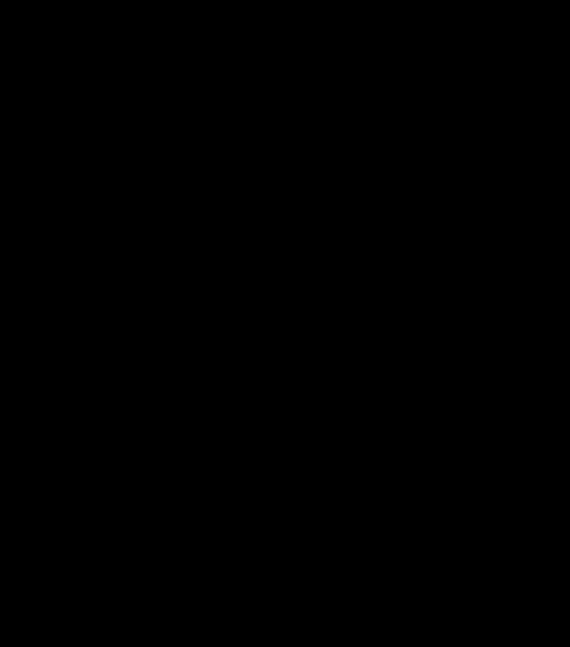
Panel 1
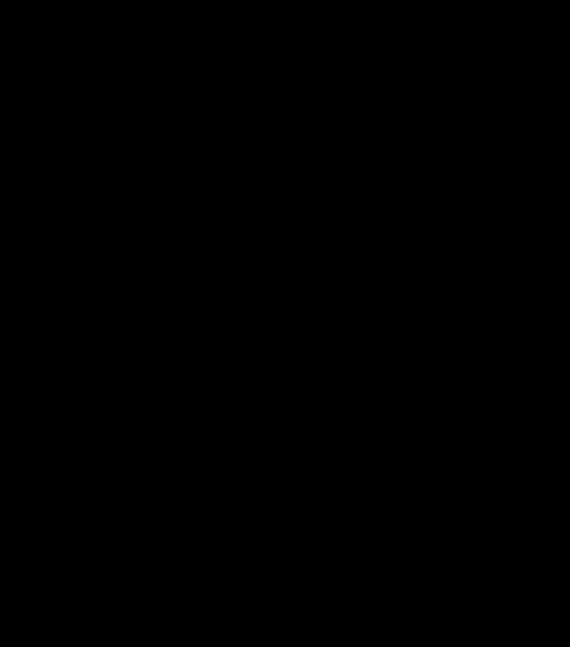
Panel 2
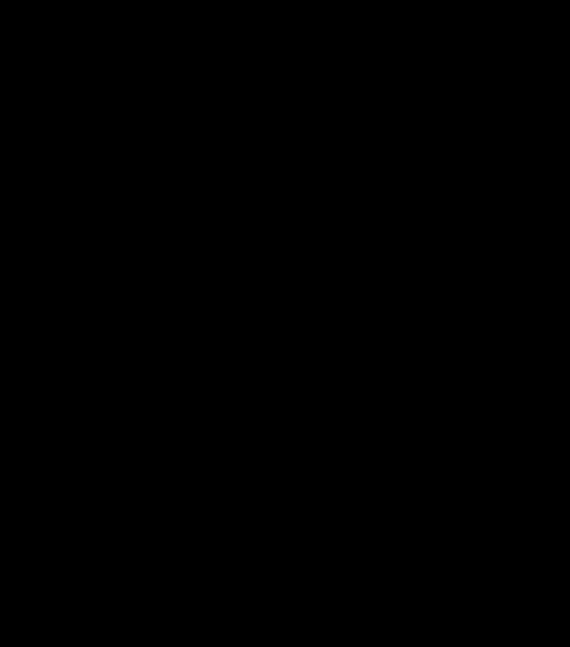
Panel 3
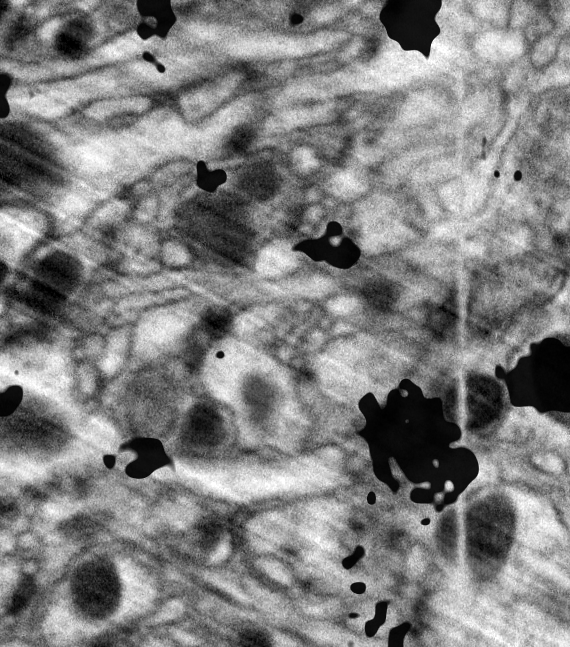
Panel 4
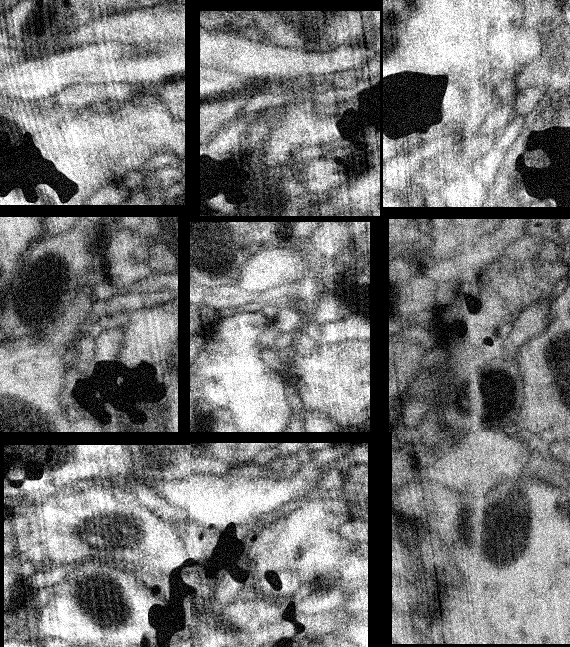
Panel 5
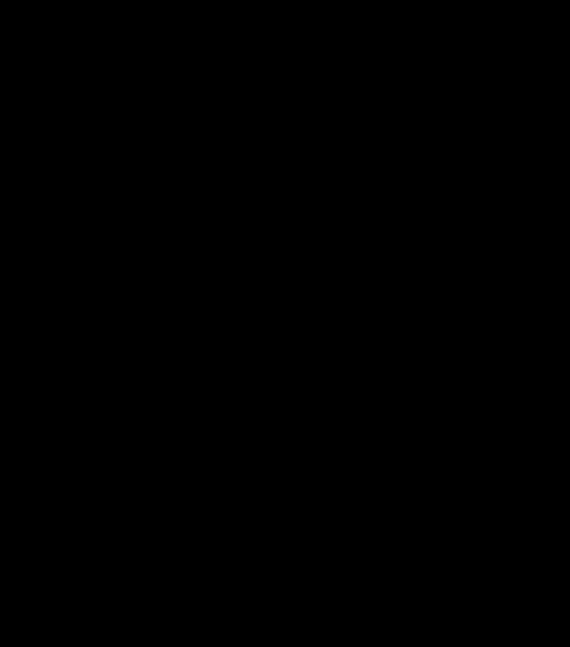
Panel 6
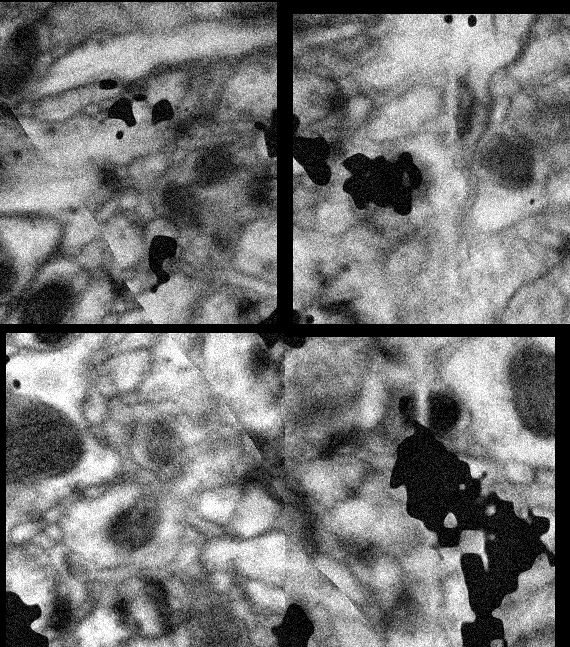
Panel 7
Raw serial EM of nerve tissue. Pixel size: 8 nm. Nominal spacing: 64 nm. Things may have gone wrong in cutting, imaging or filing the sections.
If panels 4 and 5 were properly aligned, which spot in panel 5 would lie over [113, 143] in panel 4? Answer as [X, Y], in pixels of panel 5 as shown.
[98, 129]

